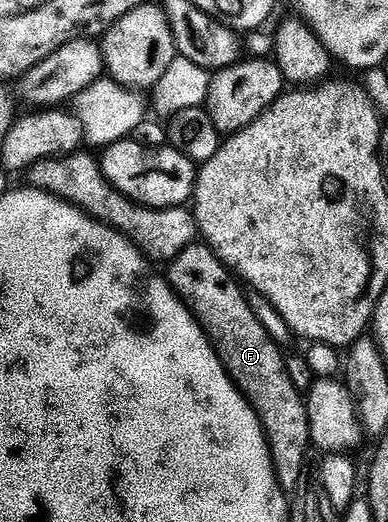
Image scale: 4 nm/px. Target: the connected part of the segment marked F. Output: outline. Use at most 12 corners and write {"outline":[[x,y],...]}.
{"outline":[[208,244],[168,262],[257,414],[277,481],[311,450],[306,398],[280,347]]}

